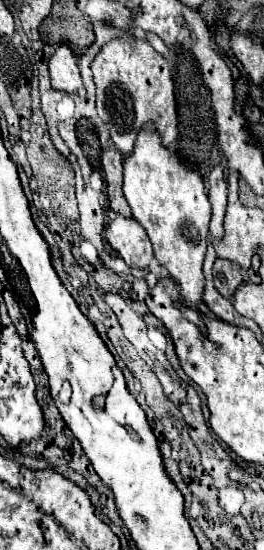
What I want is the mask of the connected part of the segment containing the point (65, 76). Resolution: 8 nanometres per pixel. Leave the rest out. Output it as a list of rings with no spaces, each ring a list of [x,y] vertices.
[[[62,44],[54,52],[48,66],[50,66],[50,82],[56,90],[68,92],[68,94],[78,94],[78,96],[86,94],[82,76],[80,76],[78,64],[76,64],[76,56],[66,44]]]

